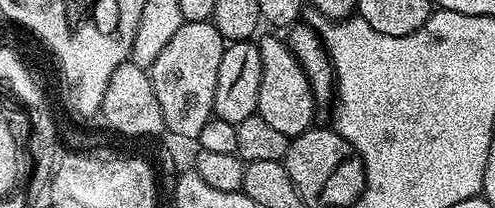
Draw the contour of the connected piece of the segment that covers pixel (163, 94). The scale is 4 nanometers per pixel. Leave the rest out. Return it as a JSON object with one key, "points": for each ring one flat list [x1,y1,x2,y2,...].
{"points":[[185,22,178,34,166,42,162,54,154,58,150,75,158,106,162,106,164,127,184,140,195,141,202,134,202,126,213,119,214,86,218,86,218,66,226,47,224,35,216,25,202,22]]}

